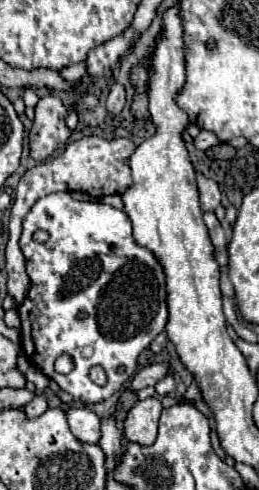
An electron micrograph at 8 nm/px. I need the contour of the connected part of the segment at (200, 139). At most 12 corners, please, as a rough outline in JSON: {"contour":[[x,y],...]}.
{"contour":[[200,131],[194,145],[202,151],[218,145],[216,133]]}

